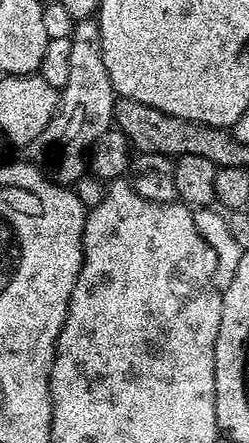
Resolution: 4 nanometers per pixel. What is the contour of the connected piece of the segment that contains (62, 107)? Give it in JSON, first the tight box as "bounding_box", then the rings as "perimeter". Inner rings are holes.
{"bounding_box":[37,20,117,187],"perimeter":[[[98,20],[76,21],[75,31],[70,38],[69,83],[65,83],[60,92],[55,118],[49,123],[49,127],[45,127],[45,131],[41,131],[37,142],[38,160],[45,166],[46,172],[59,184],[68,187],[74,186],[74,181],[81,180],[83,173],[85,177],[85,154],[93,141],[105,130],[112,128],[117,100],[101,55]]]}

